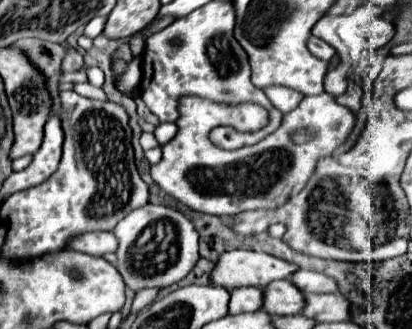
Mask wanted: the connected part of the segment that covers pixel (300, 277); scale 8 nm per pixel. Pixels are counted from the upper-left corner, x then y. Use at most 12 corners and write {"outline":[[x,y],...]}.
{"outline":[[299,269],[291,281],[305,293],[337,293],[337,281]]}

